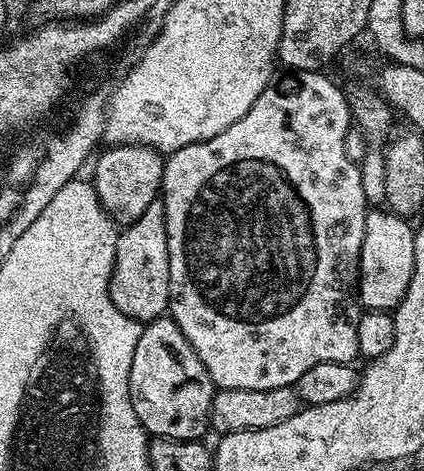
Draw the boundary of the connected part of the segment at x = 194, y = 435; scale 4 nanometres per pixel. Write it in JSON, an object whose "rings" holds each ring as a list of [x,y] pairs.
{"rings":[[[168,315],[158,320],[150,320],[141,329],[139,346],[135,346],[135,358],[131,358],[129,371],[129,393],[131,406],[135,406],[135,414],[139,414],[139,422],[150,437],[163,440],[195,440],[200,441],[201,435],[210,431],[209,415],[215,385],[207,374],[203,362],[199,362],[199,354],[187,342],[183,330]]]}

